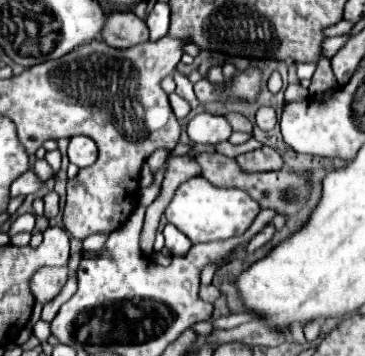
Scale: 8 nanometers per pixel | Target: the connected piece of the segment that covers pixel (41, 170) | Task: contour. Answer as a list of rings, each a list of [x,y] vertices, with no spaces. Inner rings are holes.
[[[36,160],[34,172],[36,172],[36,176],[38,176],[42,182],[50,180],[50,178],[52,178],[52,174],[54,174],[54,170],[48,166],[48,162],[46,162],[46,160]]]

